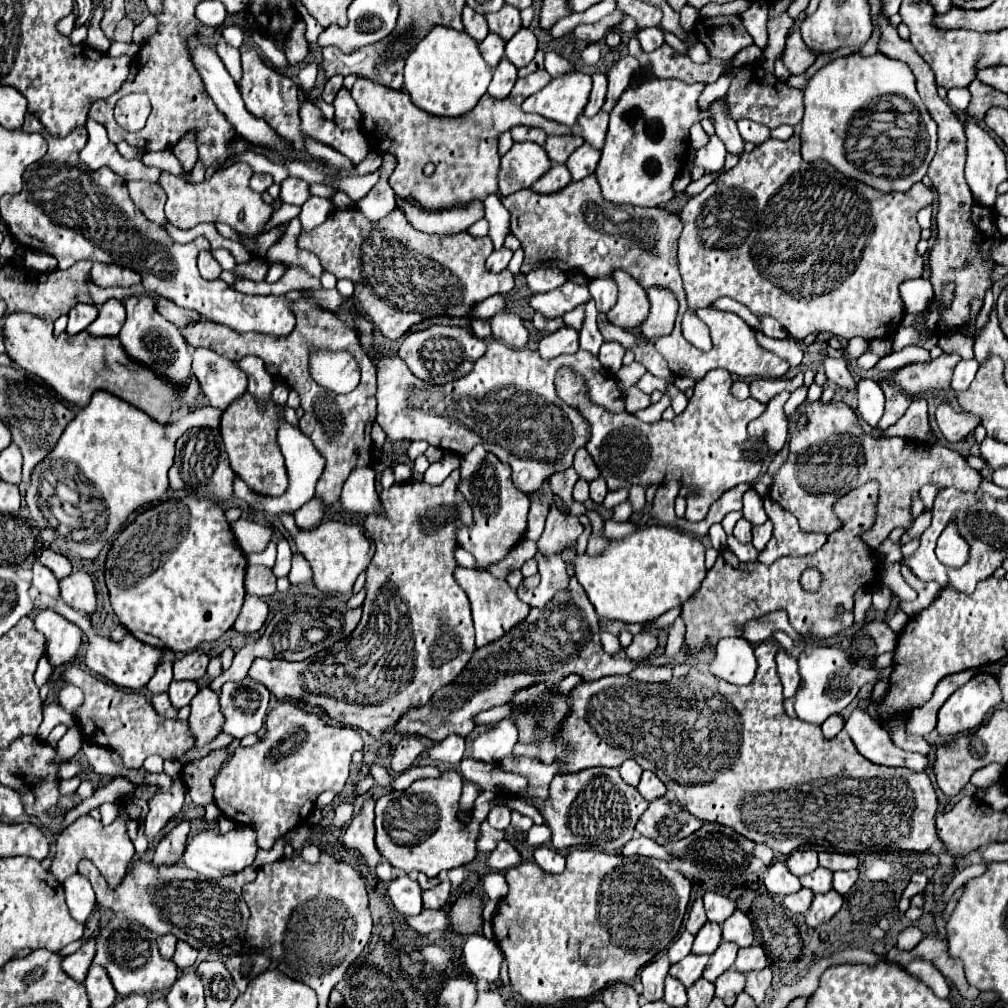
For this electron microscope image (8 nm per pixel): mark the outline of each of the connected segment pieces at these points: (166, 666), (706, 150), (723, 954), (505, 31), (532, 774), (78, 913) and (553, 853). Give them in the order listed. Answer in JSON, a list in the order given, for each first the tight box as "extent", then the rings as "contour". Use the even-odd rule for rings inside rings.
[{"extent":[146,661,172,695],"contour":[[[164,661],[160,669],[154,673],[154,677],[148,681],[146,689],[152,695],[158,695],[158,693],[164,693],[170,683],[172,683],[172,661]]]},{"extent":[688,135,726,173],"contour":[[[712,135],[708,145],[704,145],[702,149],[696,151],[696,159],[692,165],[688,165],[688,169],[692,169],[694,165],[702,165],[706,169],[706,173],[716,173],[722,169],[724,157],[726,157],[724,143],[720,141],[718,135]]]},{"extent":[704,941,738,983],"contour":[[[722,941],[718,945],[718,949],[710,955],[710,961],[708,961],[706,969],[704,969],[704,979],[714,983],[724,971],[728,971],[732,967],[734,959],[736,959],[736,951],[738,951],[736,945],[728,943],[728,941]]]},{"extent":[486,5,522,41],"contour":[[[504,5],[500,11],[488,13],[486,21],[488,21],[488,29],[492,33],[498,33],[506,41],[512,39],[512,35],[516,35],[522,29],[520,11],[516,7],[510,7],[510,5]]]},{"extent":[500,757,556,799],"contour":[[[508,757],[500,763],[504,769],[524,775],[528,779],[528,795],[544,799],[548,797],[548,785],[556,775],[556,765],[544,765],[540,761],[532,761],[528,757]]]},{"extent":[64,873,96,923],"contour":[[[76,873],[72,877],[68,877],[64,883],[64,893],[66,893],[66,903],[68,903],[68,909],[70,909],[70,915],[84,923],[88,919],[88,913],[92,911],[92,905],[96,901],[96,895],[94,895],[94,889],[90,885],[90,881]]]},{"extent":[534,847,566,875],"contour":[[[538,847],[534,851],[534,861],[544,873],[550,873],[550,875],[562,873],[566,867],[566,859],[556,849],[550,849],[550,847]]]}]

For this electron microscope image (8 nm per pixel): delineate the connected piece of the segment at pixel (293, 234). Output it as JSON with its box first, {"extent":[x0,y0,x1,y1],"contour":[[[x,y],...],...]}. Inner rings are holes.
{"extent":[268,217,322,277],"contour":[[[295,217],[289,222],[288,228],[284,233],[284,237],[280,241],[276,241],[270,251],[268,251],[268,259],[270,261],[284,261],[294,265],[304,267],[312,277],[320,277],[322,275],[322,265],[318,261],[318,257],[314,253],[308,253],[304,249],[298,249],[297,238],[302,231],[301,222]]]}

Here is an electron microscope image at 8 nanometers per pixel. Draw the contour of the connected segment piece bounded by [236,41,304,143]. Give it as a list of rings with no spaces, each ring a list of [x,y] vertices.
[[[242,43],[240,47],[240,59],[242,59],[242,79],[236,81],[242,99],[247,110],[254,116],[264,118],[272,128],[293,143],[302,142],[304,134],[300,129],[300,117],[298,107],[298,87],[292,79],[276,73],[272,67],[264,65],[258,51],[252,43]]]

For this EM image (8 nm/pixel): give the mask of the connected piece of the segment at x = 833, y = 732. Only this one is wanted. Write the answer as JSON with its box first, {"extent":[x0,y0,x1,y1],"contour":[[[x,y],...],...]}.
{"extent":[822,715,844,737],"contour":[[[830,715],[824,723],[822,723],[822,733],[824,737],[836,737],[840,731],[844,729],[844,719],[842,715]]]}

